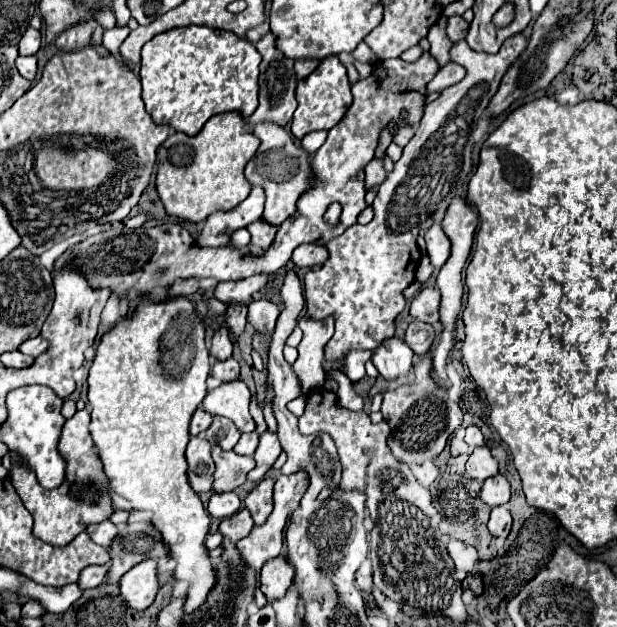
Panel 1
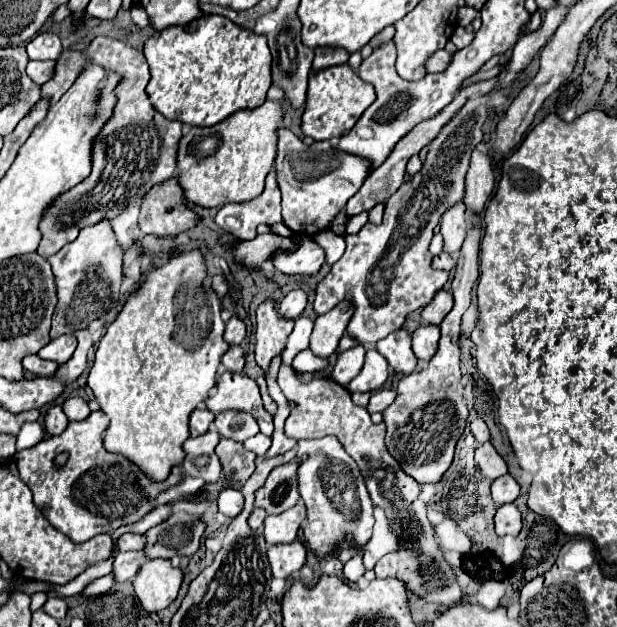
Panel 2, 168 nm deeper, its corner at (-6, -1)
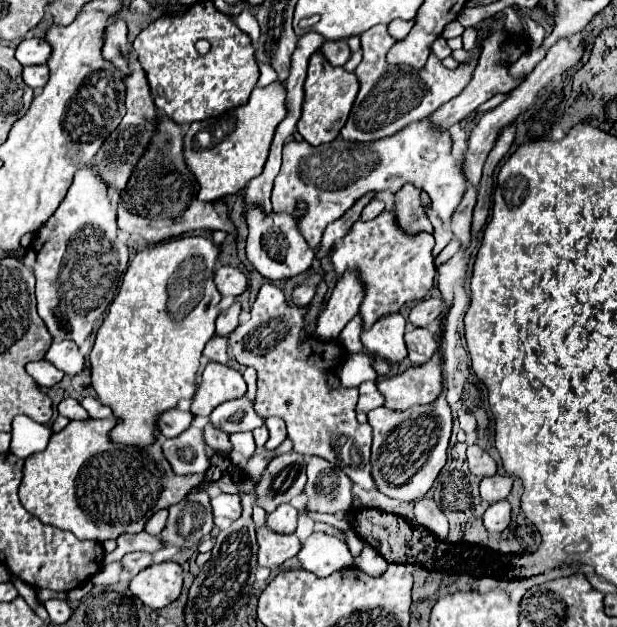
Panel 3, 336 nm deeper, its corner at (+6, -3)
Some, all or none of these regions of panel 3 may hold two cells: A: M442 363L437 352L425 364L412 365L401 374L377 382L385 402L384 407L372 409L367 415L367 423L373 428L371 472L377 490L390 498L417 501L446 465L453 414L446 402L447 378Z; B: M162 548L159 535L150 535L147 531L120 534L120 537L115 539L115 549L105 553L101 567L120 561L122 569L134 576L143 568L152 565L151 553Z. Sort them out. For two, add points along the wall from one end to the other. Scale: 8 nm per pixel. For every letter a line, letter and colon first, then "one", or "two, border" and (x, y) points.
A: two, border (443, 376), (439, 394), (433, 401), (425, 404), (411, 405), (403, 410), (384, 407)
B: two, border (150, 553), (139, 550), (131, 551), (125, 553), (118, 560)

